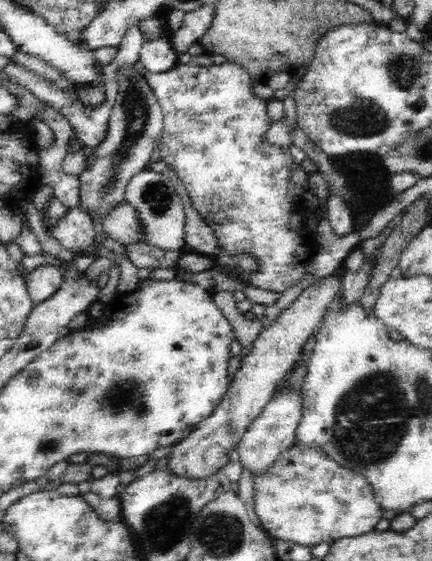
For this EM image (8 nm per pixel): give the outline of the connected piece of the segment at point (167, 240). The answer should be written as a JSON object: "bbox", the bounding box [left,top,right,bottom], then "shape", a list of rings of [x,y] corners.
{"bbox":[125,169,187,253],"shape":[[[148,169],[137,172],[129,180],[125,196],[125,200],[135,208],[140,223],[144,226],[141,229],[141,241],[163,250],[179,250],[183,253],[185,247],[185,220],[187,220],[185,206],[167,174],[153,172]]]}

